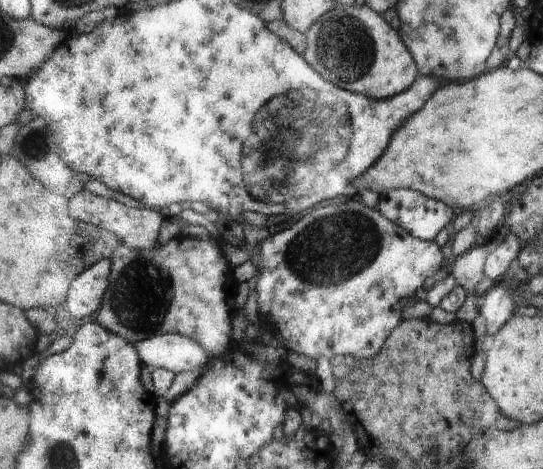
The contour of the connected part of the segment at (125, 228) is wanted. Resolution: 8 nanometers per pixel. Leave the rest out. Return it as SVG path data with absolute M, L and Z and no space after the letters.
M88 189L79 192L70 200L70 204L71 214L75 219L109 230L112 234L119 236L122 244L138 250L148 250L158 246L158 240L160 240L160 234L162 234L162 228L164 228L164 221L168 219L166 213L159 209L150 207L133 208L116 200L108 200L104 196L96 196Z

